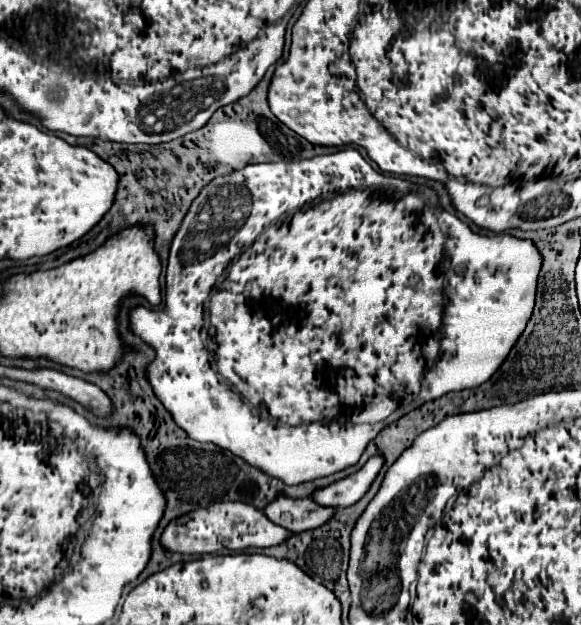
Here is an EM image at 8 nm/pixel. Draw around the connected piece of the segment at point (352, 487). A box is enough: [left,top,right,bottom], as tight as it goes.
[312,456,384,508]

